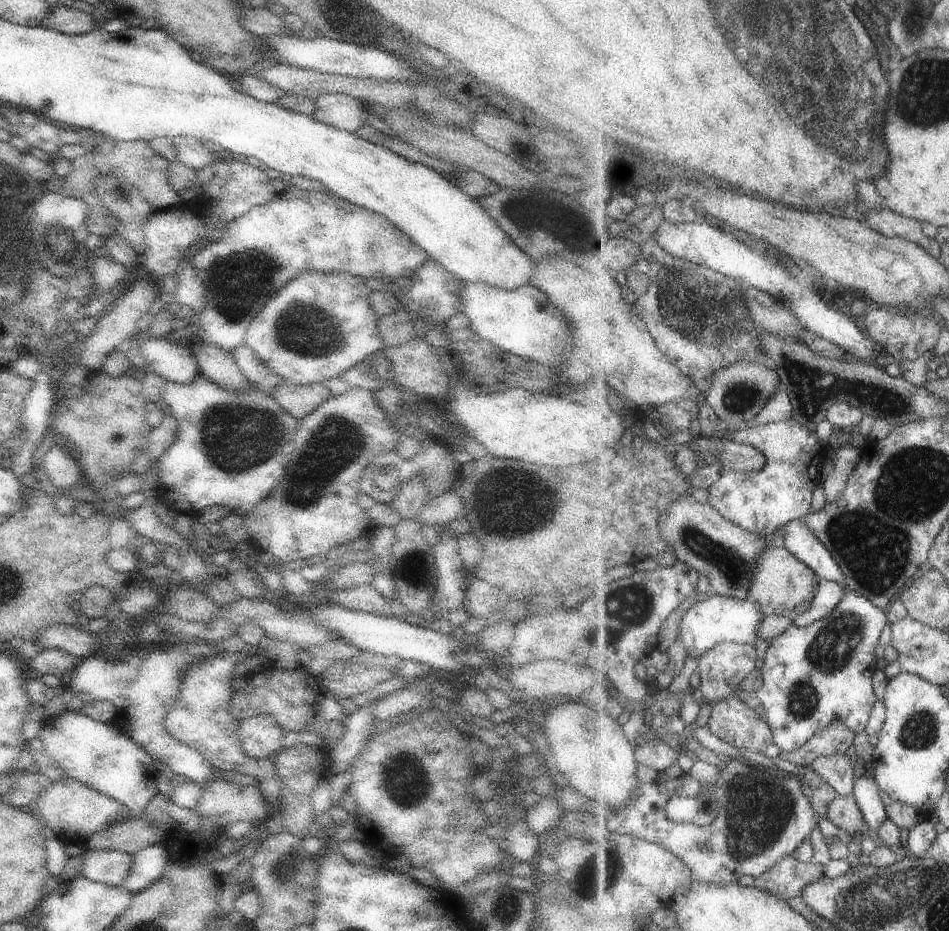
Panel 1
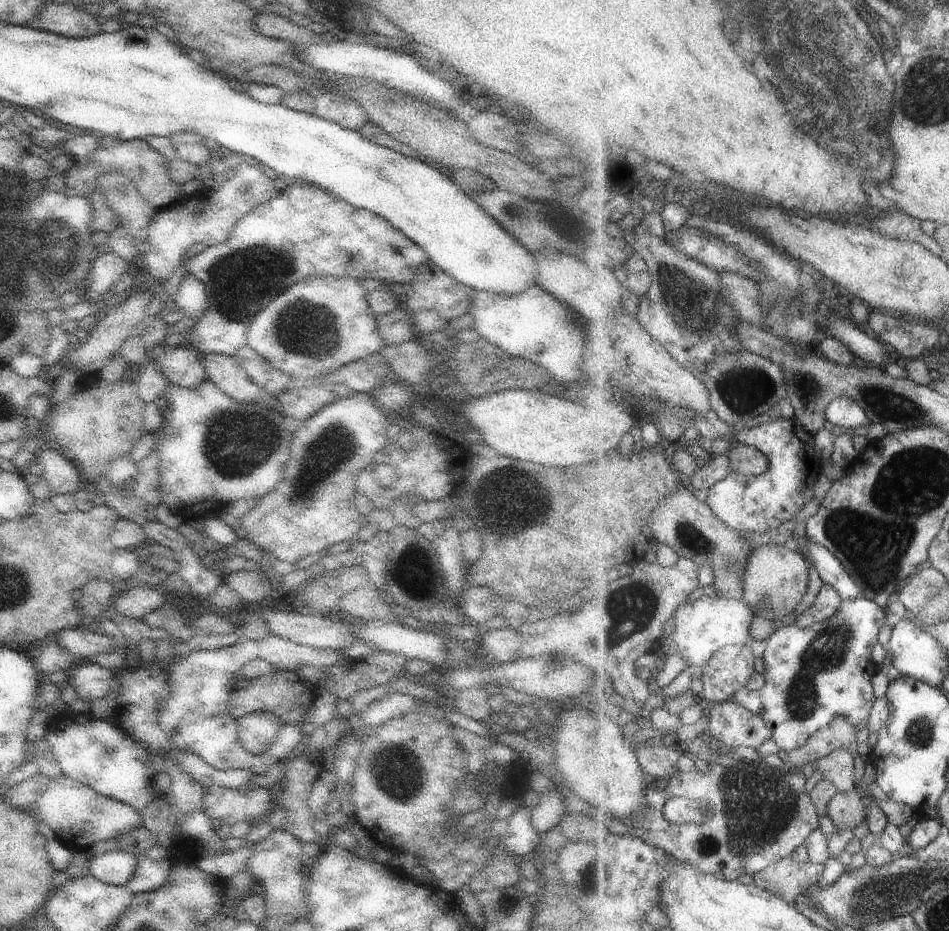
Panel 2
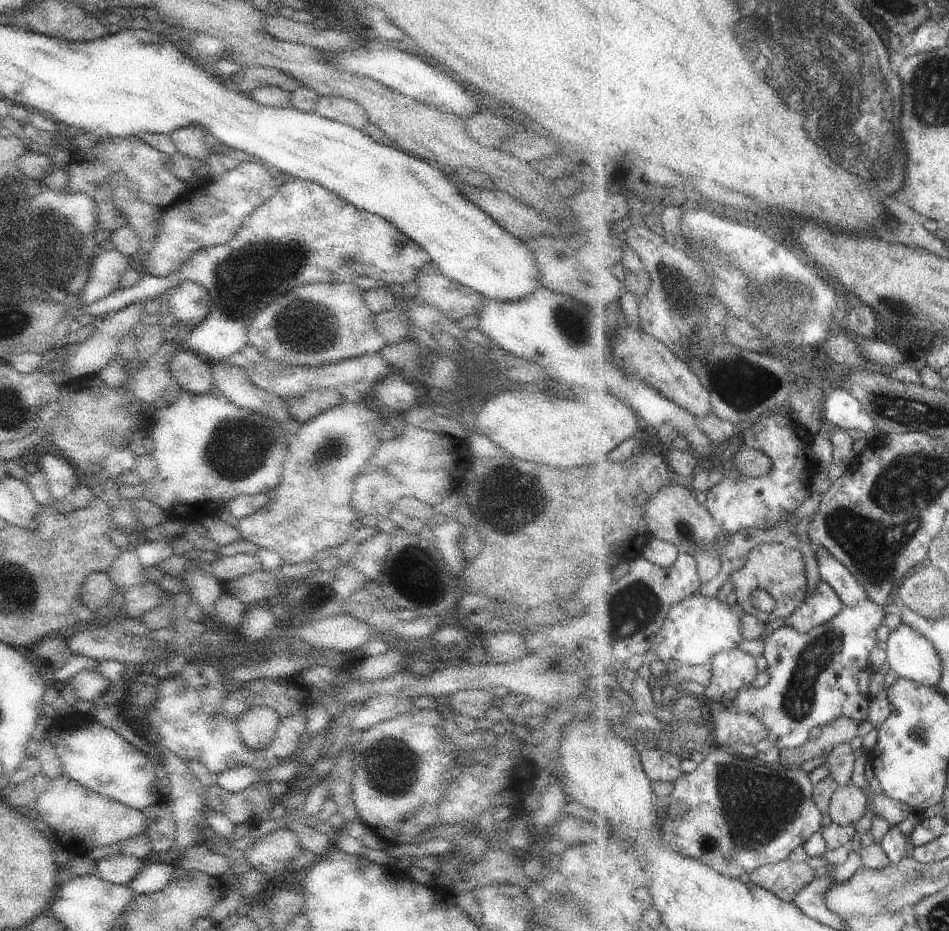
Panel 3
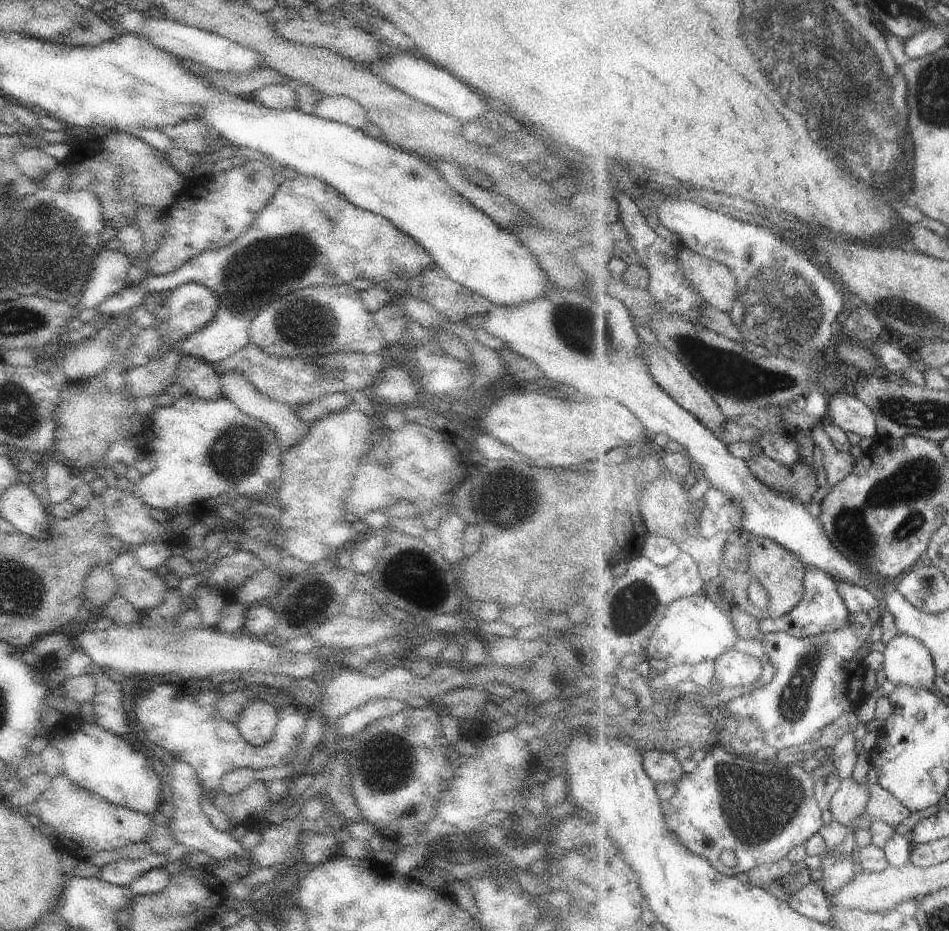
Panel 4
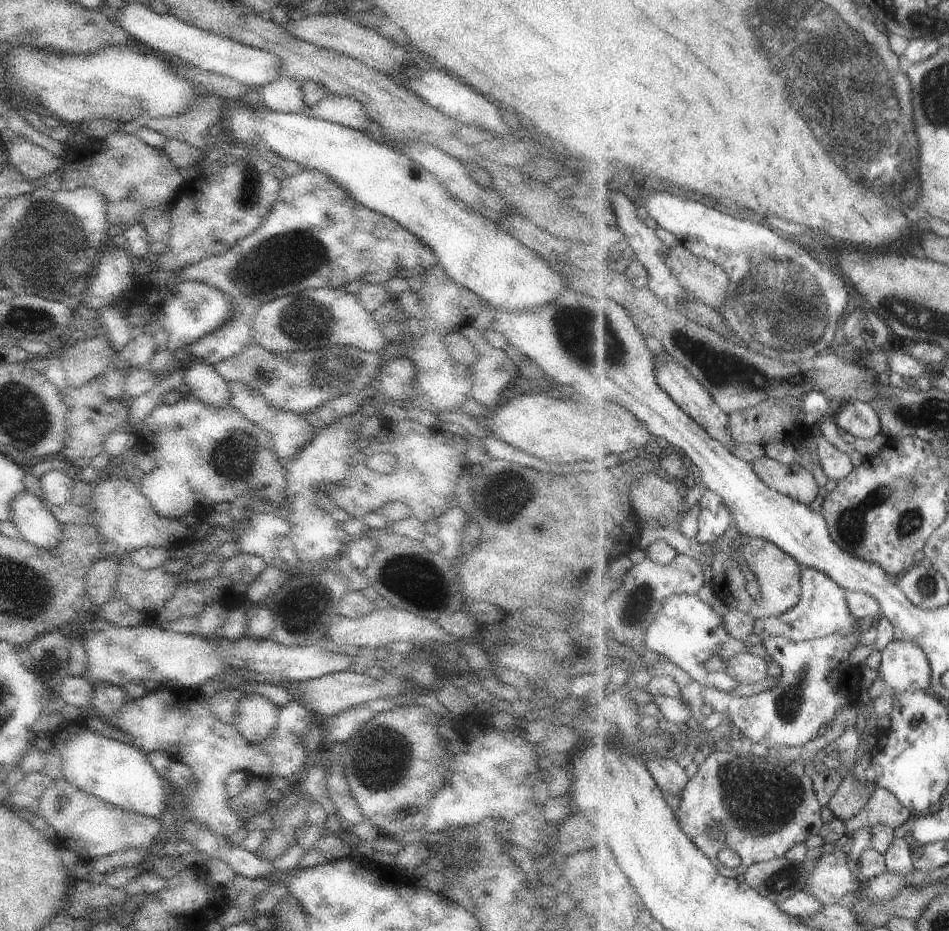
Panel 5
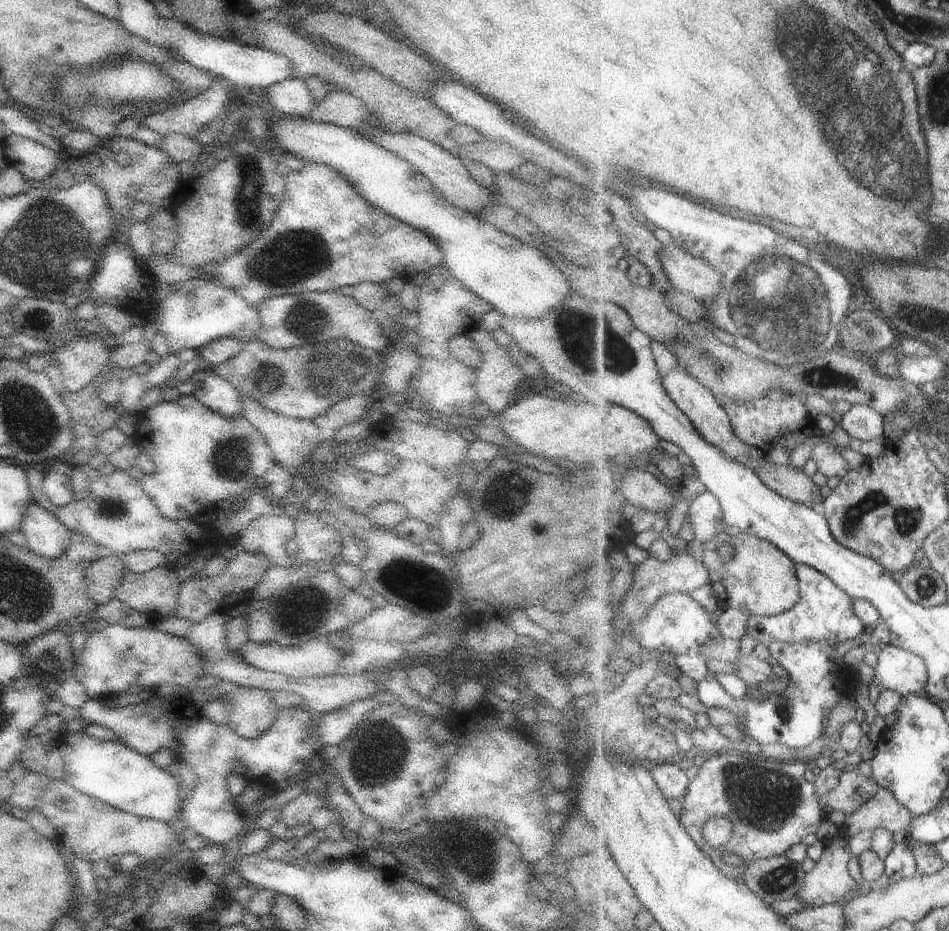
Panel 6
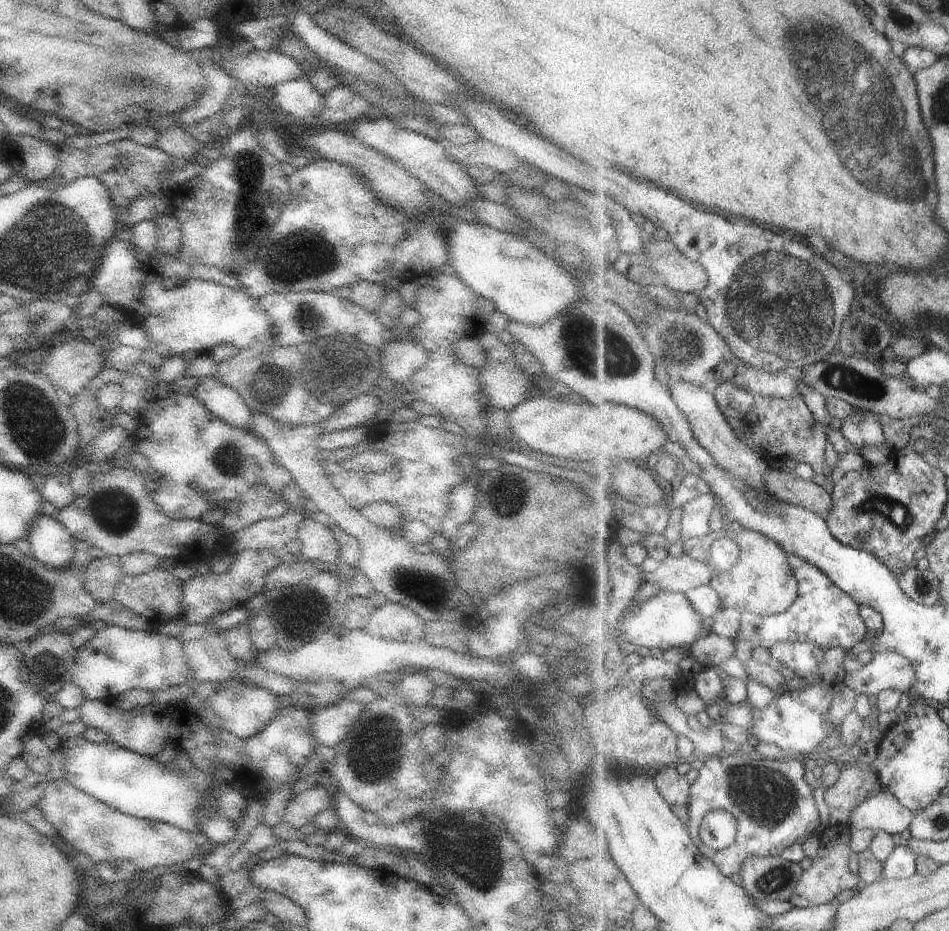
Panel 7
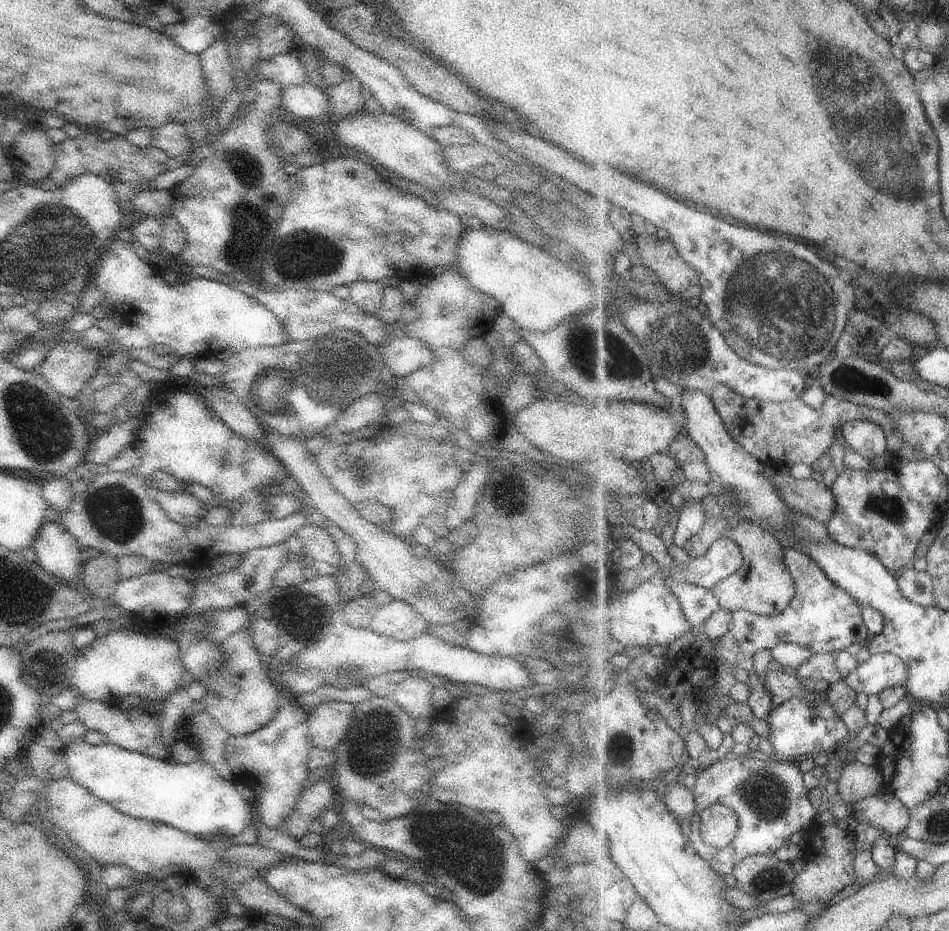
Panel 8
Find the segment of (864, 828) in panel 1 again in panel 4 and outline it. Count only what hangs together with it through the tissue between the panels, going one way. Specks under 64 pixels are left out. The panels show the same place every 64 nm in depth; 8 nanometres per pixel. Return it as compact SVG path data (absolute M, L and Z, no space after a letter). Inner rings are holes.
M852 779L844 780L830 802L829 812L833 820L851 825L863 815L870 799L868 788L869 786L861 786Z

